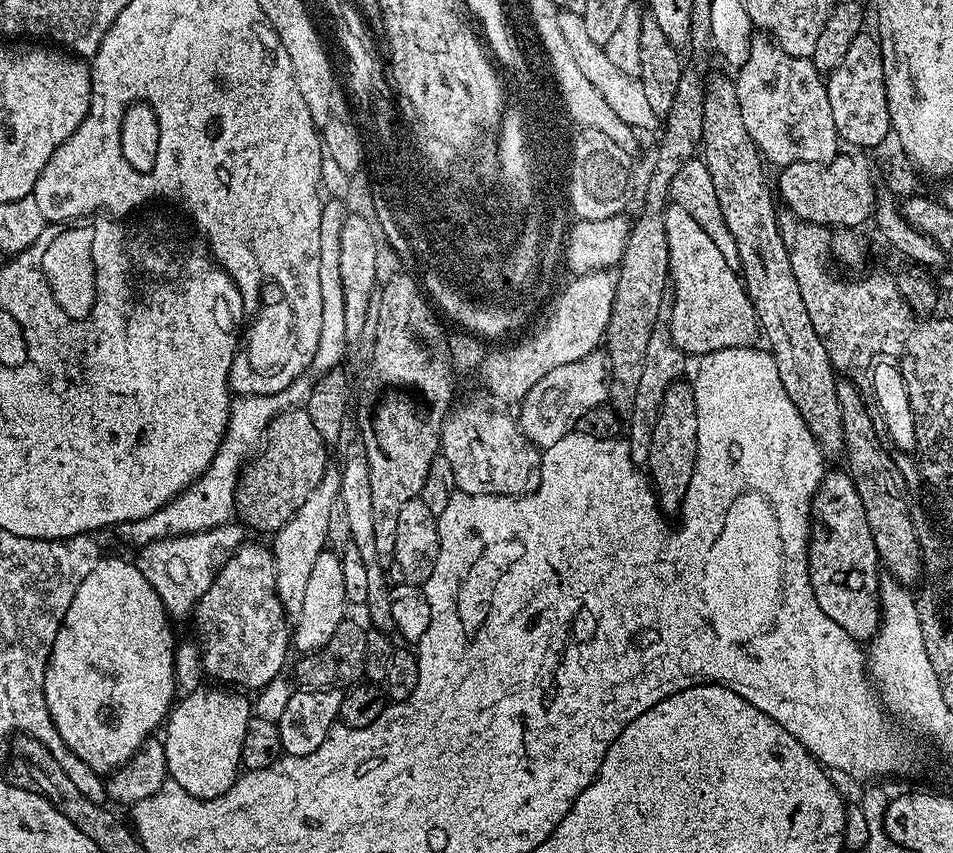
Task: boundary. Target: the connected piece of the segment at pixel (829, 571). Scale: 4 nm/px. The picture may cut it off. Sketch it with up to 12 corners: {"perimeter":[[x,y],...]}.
{"perimeter":[[847,471],[812,499],[808,573],[850,638],[880,629],[882,563]]}

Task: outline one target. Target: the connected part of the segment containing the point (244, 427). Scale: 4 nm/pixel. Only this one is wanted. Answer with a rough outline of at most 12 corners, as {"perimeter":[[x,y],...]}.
{"perimeter":[[278,394],[236,396],[208,469],[154,514],[119,525],[143,546],[208,532],[236,511],[236,484],[275,416],[305,403]]}

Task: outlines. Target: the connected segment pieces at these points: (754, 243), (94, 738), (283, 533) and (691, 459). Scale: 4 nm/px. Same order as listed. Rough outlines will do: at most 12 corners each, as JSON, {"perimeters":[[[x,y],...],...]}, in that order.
{"perimeters":[[[707,81],[702,159],[778,376],[825,457],[844,452],[778,204],[738,104]],[[105,555],[54,638],[65,749],[111,774],[178,696],[173,621]],[[330,466],[271,537],[276,595],[299,602],[329,543],[341,469]],[[672,387],[652,443],[650,477],[675,513],[694,474],[699,407]]]}

